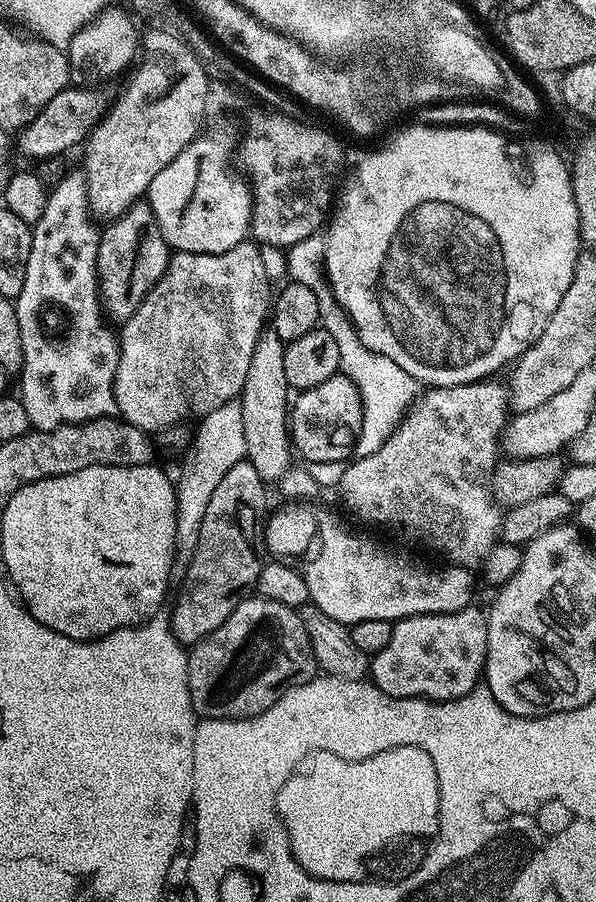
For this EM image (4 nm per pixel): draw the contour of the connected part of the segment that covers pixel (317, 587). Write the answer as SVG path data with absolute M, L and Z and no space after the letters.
M288 502L281 512L276 512L264 528L264 544L272 551L275 559L283 560L291 568L296 568L306 578L308 599L327 616L346 625L366 622L370 618L379 620L402 620L406 616L425 616L431 612L457 612L469 607L472 600L472 576L467 568L444 566L439 572L436 568L427 568L384 544L379 544L372 536L363 536L352 528L347 528L338 517L326 509L316 512L315 503Z

